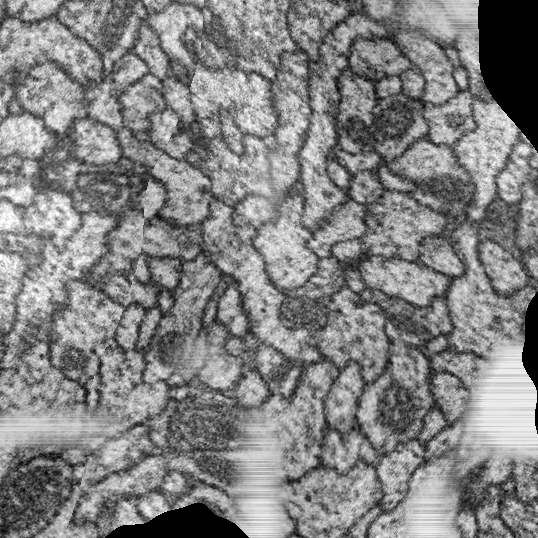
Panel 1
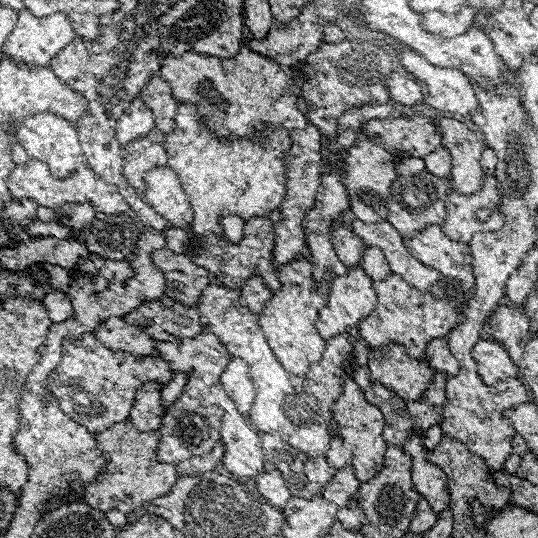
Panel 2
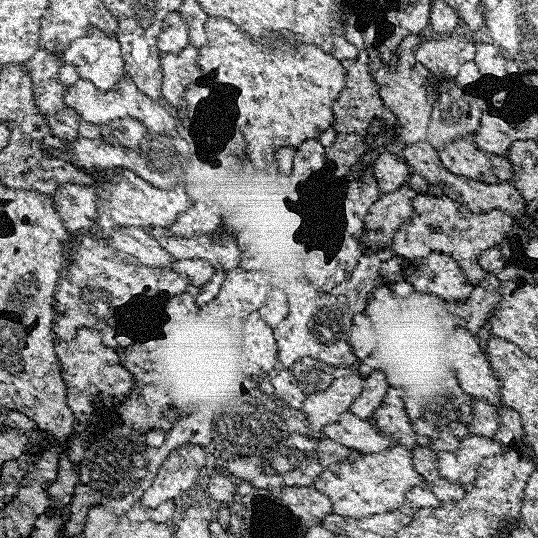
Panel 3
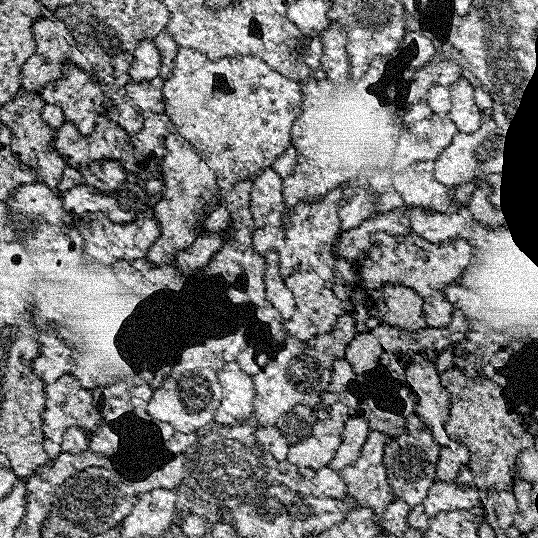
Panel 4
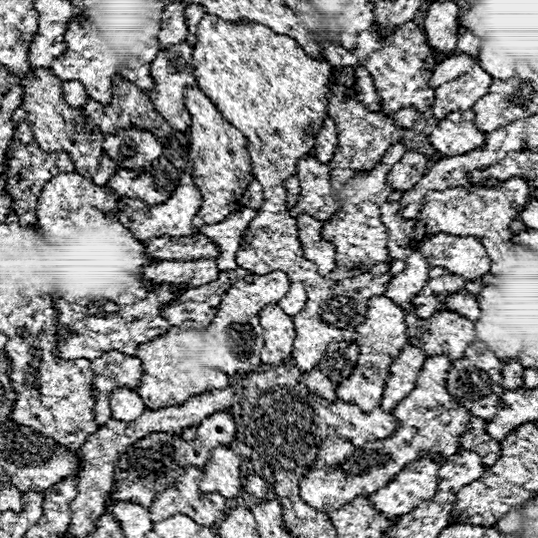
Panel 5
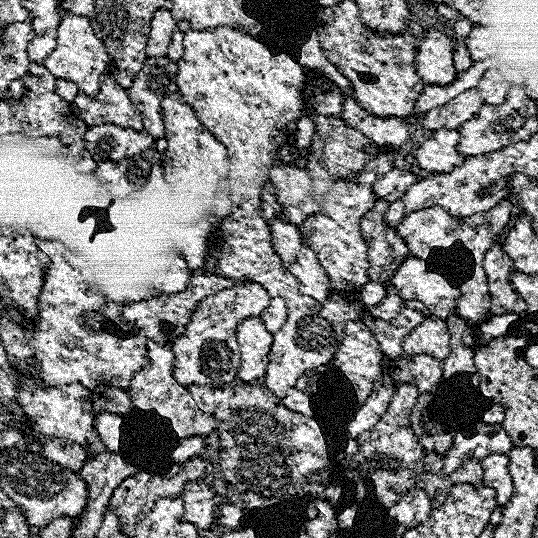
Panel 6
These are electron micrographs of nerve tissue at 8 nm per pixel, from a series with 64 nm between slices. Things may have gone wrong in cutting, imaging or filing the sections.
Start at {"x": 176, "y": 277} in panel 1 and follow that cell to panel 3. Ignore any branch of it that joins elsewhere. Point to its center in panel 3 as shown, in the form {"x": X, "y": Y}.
{"x": 201, "y": 273}

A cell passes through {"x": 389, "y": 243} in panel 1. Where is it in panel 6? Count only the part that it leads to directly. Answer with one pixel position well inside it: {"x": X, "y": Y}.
{"x": 431, "y": 234}

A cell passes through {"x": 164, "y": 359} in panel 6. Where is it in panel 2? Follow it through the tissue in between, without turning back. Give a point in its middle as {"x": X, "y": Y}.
{"x": 132, "y": 477}

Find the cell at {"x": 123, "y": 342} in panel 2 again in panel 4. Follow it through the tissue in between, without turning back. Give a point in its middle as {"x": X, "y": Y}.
{"x": 57, "y": 249}

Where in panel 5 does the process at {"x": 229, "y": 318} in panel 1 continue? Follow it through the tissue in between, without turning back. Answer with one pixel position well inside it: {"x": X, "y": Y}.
{"x": 294, "y": 304}

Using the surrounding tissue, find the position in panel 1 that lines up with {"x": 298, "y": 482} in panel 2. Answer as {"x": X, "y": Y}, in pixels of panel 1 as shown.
{"x": 277, "y": 374}

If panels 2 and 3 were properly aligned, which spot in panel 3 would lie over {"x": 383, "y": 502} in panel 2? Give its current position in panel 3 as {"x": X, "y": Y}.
{"x": 429, "y": 409}

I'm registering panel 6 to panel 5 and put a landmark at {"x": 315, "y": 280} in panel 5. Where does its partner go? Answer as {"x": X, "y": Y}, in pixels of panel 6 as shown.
{"x": 294, "y": 297}

